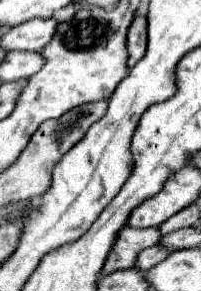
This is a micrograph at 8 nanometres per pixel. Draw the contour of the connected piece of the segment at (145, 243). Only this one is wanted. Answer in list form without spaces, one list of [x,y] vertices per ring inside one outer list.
[[[123,227],[119,239],[115,241],[115,247],[111,249],[111,255],[105,261],[103,275],[115,273],[117,269],[131,269],[131,267],[135,267],[137,255],[143,249],[157,245],[159,239],[161,239],[161,235],[159,235],[157,227],[151,227],[151,229]]]

